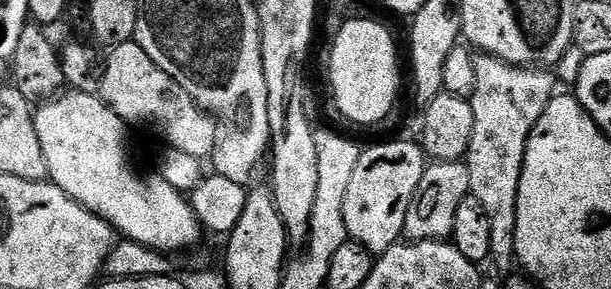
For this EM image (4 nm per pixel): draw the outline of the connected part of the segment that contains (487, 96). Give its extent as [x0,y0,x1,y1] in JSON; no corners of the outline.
[464,55,556,269]

